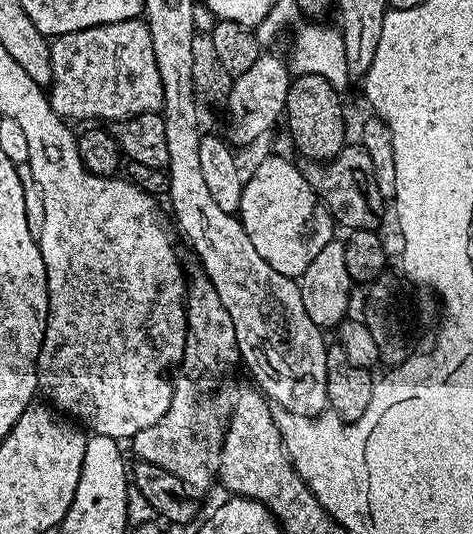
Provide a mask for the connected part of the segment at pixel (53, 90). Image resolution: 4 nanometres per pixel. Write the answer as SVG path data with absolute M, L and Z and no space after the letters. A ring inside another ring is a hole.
M142 18L117 21L58 36L51 43L49 100L51 108L64 121L72 121L71 119L118 121L132 119L134 115L150 111L162 112L163 86L153 53L153 37L146 22Z

